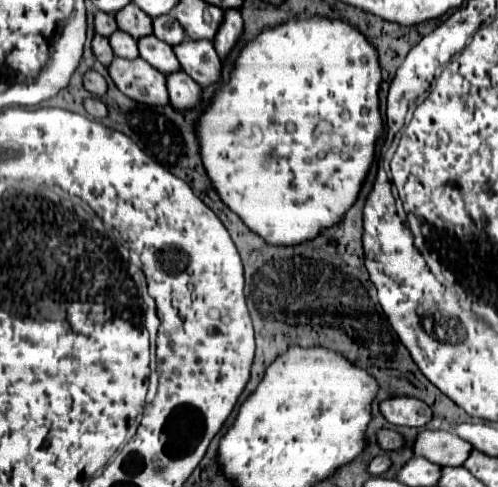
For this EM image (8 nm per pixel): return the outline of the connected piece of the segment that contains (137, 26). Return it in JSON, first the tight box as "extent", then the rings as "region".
{"extent":[115,3,153,39],"region":[[[133,3],[133,5],[127,5],[127,9],[121,9],[117,15],[115,15],[117,23],[119,23],[119,29],[129,33],[133,39],[141,39],[141,37],[147,37],[147,35],[153,35],[153,19],[147,17],[143,11],[139,11],[139,7]]]}

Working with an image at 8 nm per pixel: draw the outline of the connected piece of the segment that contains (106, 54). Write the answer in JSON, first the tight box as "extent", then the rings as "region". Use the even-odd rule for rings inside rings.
{"extent":[91,35,115,67],"region":[[[95,35],[95,39],[93,39],[93,43],[91,43],[91,47],[93,47],[93,53],[95,53],[95,57],[107,67],[107,65],[111,65],[111,61],[113,61],[113,57],[115,57],[115,53],[113,53],[113,49],[111,49],[111,45],[109,45],[109,41],[105,39],[105,37],[101,37],[101,35]]]}

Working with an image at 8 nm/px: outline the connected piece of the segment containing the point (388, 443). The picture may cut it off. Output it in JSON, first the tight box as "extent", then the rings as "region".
{"extent":[377,429,405,451],"region":[[[389,429],[379,431],[379,433],[377,433],[377,441],[379,441],[379,445],[381,445],[383,451],[393,451],[393,449],[405,447],[403,435],[397,433],[397,431],[389,431]]]}

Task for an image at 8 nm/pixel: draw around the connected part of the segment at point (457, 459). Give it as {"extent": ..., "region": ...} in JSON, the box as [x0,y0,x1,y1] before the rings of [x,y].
{"extent":[413,431,473,467],"region":[[[423,431],[419,433],[413,451],[415,455],[421,455],[443,467],[463,467],[469,453],[473,451],[473,445],[461,439],[457,433]]]}

